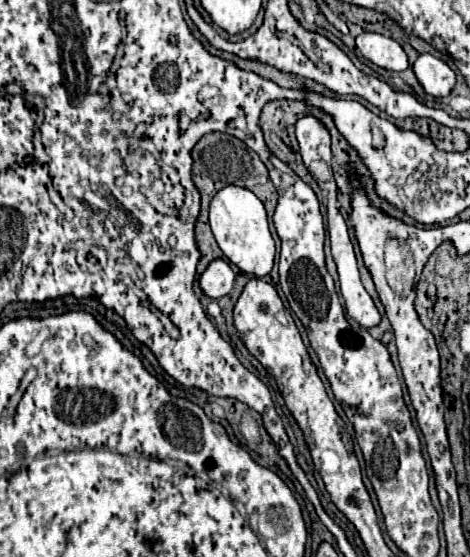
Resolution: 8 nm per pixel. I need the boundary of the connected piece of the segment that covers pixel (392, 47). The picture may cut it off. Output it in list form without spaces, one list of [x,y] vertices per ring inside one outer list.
[[[364,33],[356,37],[356,45],[362,51],[362,55],[378,67],[390,71],[406,71],[410,67],[406,51],[400,47],[398,41],[390,37],[384,37],[380,33]]]

